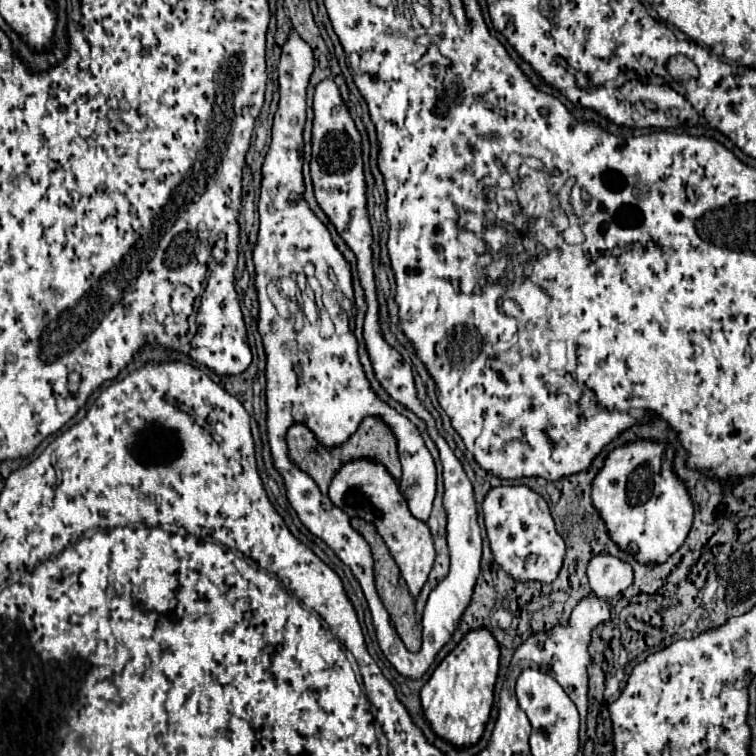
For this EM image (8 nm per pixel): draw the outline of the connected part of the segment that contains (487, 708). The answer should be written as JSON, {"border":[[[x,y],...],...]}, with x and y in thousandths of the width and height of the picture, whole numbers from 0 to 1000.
{"border":[[[647,831],[620,833],[610,849],[581,876],[557,913],[560,944],[573,968],[602,987],[628,984],[647,952],[652,934],[652,907],[660,889],[660,849]]]}

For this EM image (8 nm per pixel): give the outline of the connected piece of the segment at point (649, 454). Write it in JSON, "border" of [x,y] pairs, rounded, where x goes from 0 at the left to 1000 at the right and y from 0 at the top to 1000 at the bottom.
{"border":[[[845,579],[845,582],[827,585],[824,590],[811,593],[803,601],[795,622],[784,632],[782,656],[784,656],[787,672],[792,675],[792,680],[798,680],[798,688],[803,690],[803,701],[808,701],[811,717],[821,728],[837,725],[840,738],[851,746],[880,743],[890,730],[901,725],[917,693],[917,677],[919,677],[917,661],[911,656],[909,638],[890,624],[890,608],[893,608],[893,595],[888,595],[882,587],[858,582],[858,579]]]}

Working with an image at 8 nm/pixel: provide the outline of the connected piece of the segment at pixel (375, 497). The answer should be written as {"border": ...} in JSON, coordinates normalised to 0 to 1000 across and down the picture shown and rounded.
{"border":[[[488,606],[464,608],[454,614],[440,630],[435,640],[435,659],[443,664],[443,669],[454,672],[462,683],[475,683],[499,696],[499,704],[517,725],[517,735],[522,738],[530,762],[541,775],[541,783],[552,788],[560,772],[565,770],[565,762],[575,741],[573,709],[567,704],[567,696],[544,680],[538,661],[530,653],[528,640],[515,627],[515,622],[499,608],[488,608]]]}

